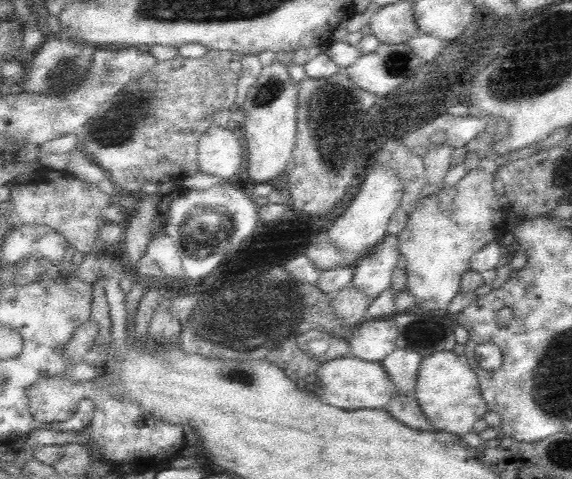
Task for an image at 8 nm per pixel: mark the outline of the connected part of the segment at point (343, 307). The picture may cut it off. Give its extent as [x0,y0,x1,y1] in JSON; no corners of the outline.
[330,287,370,327]

